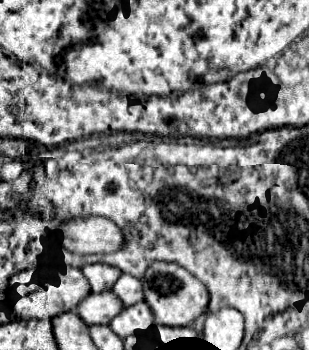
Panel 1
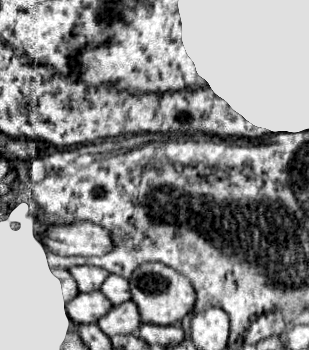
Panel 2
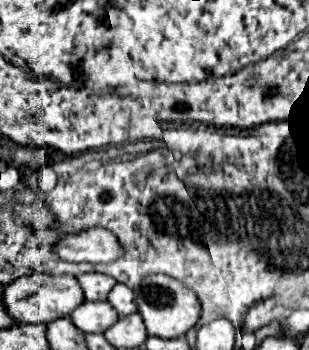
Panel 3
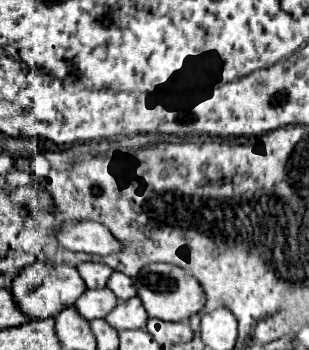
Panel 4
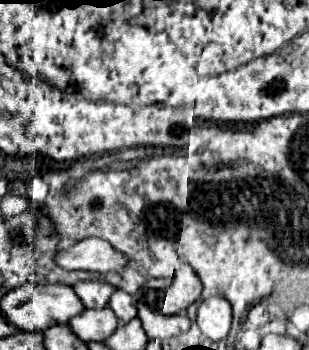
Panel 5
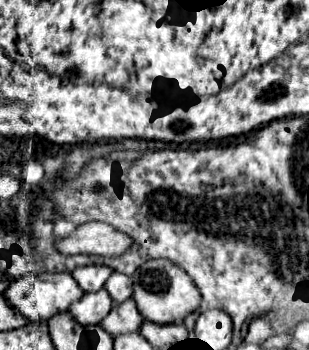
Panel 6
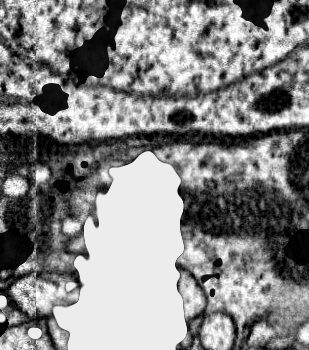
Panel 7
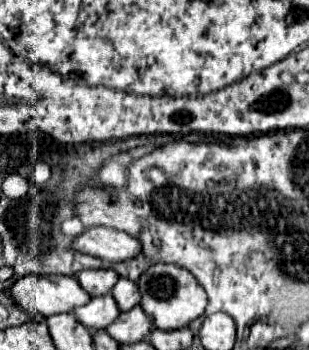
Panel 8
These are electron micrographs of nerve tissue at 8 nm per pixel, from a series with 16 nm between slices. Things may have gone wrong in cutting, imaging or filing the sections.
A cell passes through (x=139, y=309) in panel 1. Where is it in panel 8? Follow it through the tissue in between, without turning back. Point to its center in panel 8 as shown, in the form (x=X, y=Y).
(x=135, y=326)

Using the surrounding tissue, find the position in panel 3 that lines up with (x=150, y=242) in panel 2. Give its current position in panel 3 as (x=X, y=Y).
(x=155, y=252)

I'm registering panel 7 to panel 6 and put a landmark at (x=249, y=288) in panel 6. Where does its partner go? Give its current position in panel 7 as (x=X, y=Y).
(x=250, y=288)

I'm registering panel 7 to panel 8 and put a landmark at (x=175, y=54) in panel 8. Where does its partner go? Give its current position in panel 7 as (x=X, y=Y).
(x=175, y=54)

